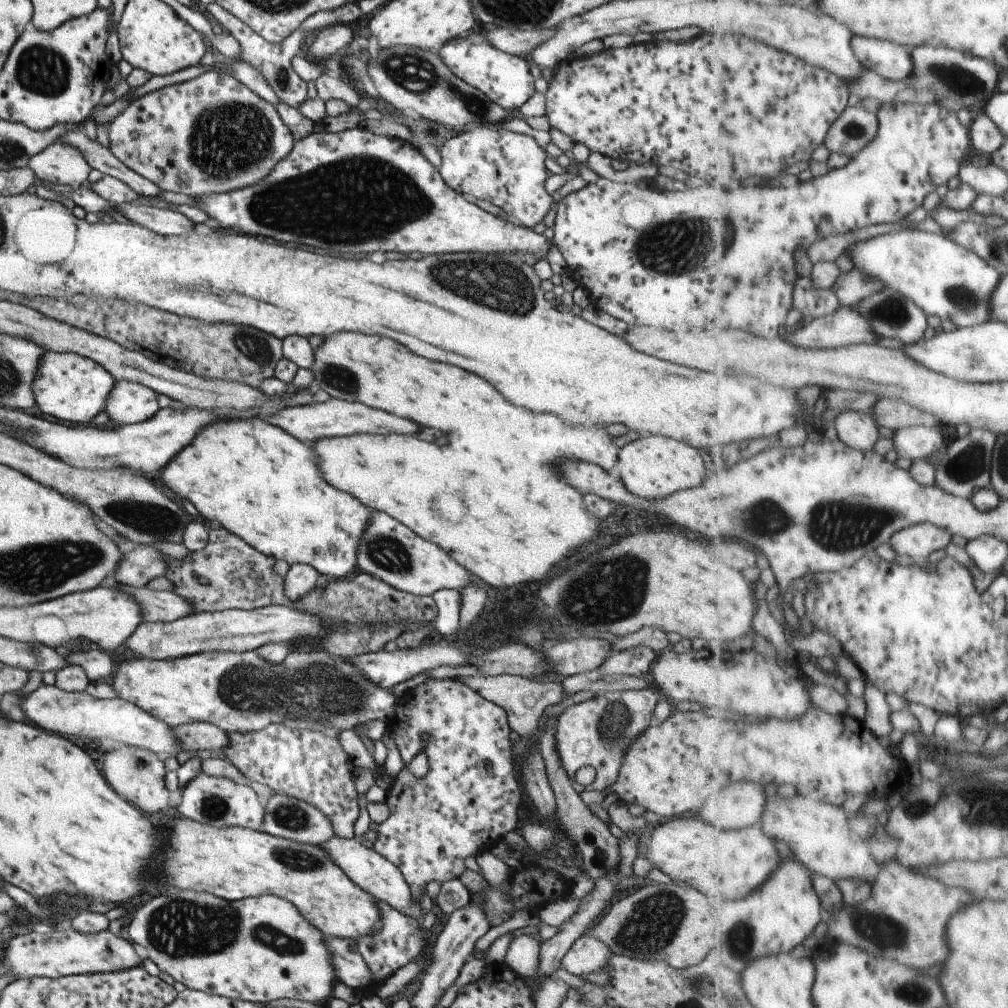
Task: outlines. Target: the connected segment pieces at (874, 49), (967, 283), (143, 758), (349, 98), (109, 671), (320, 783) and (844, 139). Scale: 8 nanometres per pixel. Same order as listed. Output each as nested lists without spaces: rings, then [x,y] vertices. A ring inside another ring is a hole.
[[[853,38],[853,52],[869,71],[893,81],[908,81],[913,76],[915,62],[909,48],[883,40]]]
[[[905,227],[905,230],[857,242],[849,246],[847,252],[854,267],[859,268],[865,278],[881,280],[886,288],[891,288],[899,296],[907,296],[929,316],[951,321],[957,327],[993,322],[991,298],[1004,275],[977,252],[945,235]]]
[[[128,745],[107,752],[103,758],[103,774],[107,784],[139,811],[151,815],[162,811],[167,806],[168,791],[164,786],[166,772],[163,760],[153,752]]]
[[[322,73],[315,81],[316,98],[322,101],[330,99],[343,100],[349,108],[356,107],[361,98],[356,93],[357,90],[345,79],[340,79],[335,74]]]
[[[91,645],[73,646],[73,653],[65,657],[67,664],[79,666],[88,682],[106,682],[115,672],[113,662],[105,652]]]
[[[273,723],[254,732],[229,732],[227,746],[221,750],[243,776],[261,786],[267,786],[274,794],[297,798],[317,808],[329,818],[329,824],[337,837],[349,839],[354,836],[353,824],[363,805],[357,799],[353,781],[353,764],[339,746],[337,728],[321,730],[291,730]]]
[[[860,104],[851,106],[834,122],[829,130],[826,148],[830,153],[855,158],[869,146],[879,132],[879,116],[877,113],[867,112]]]

